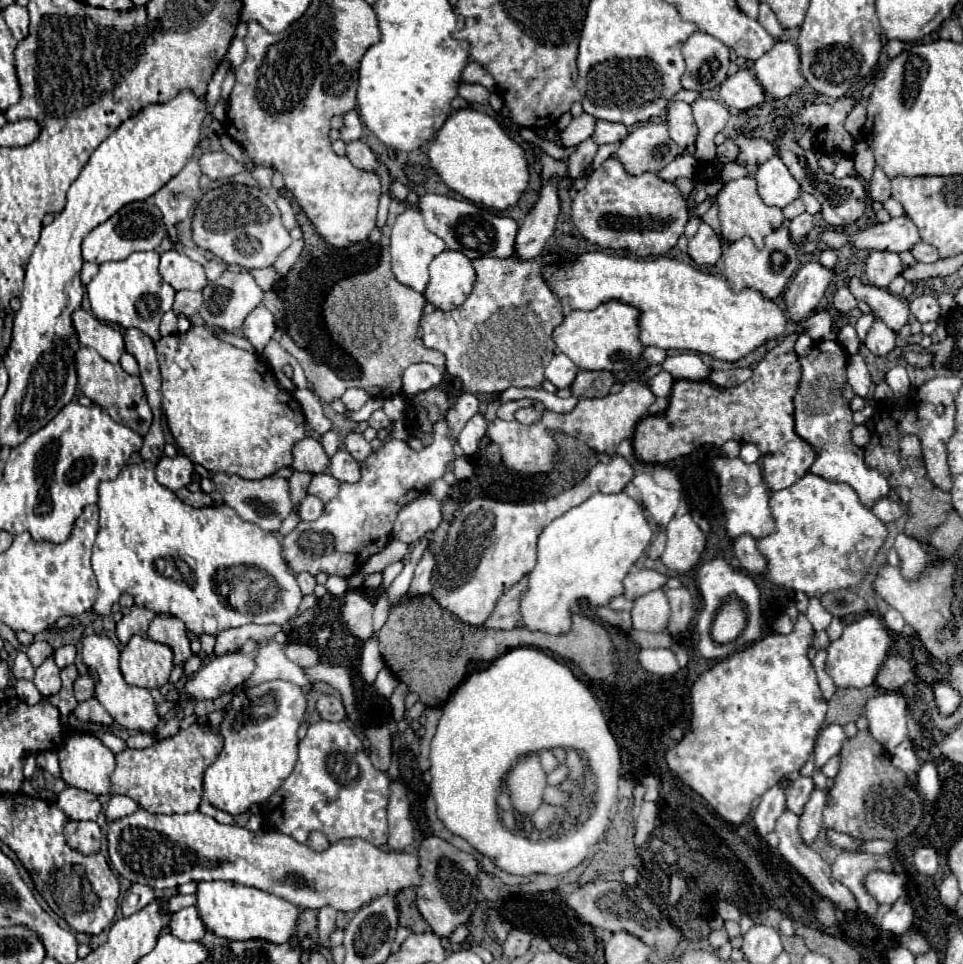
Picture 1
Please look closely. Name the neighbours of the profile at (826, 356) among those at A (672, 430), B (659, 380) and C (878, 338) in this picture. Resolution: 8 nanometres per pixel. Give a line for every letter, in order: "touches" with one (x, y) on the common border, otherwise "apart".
A: touches (794, 419)
B: apart
C: apart

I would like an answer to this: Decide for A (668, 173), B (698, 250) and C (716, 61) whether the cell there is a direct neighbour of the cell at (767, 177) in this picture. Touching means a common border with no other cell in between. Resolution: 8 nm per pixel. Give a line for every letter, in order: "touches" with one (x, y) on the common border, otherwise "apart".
A: apart
B: apart
C: apart

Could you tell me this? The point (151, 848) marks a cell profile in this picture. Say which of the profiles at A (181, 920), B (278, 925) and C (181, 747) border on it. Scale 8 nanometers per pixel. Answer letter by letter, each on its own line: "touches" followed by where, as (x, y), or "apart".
A: apart
B: touches (257, 889)
C: touches (166, 813)

